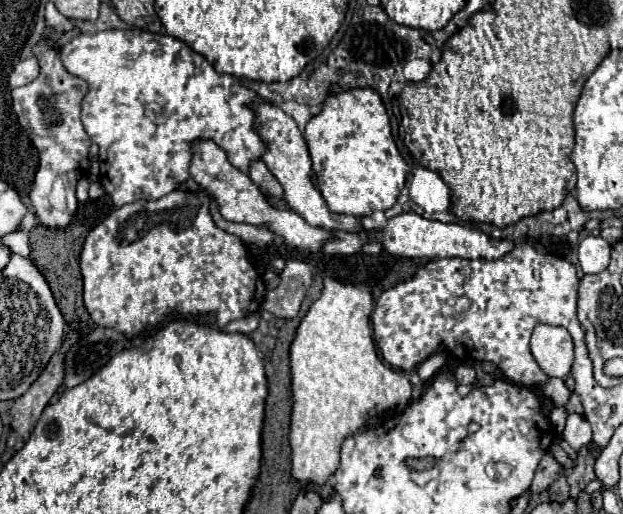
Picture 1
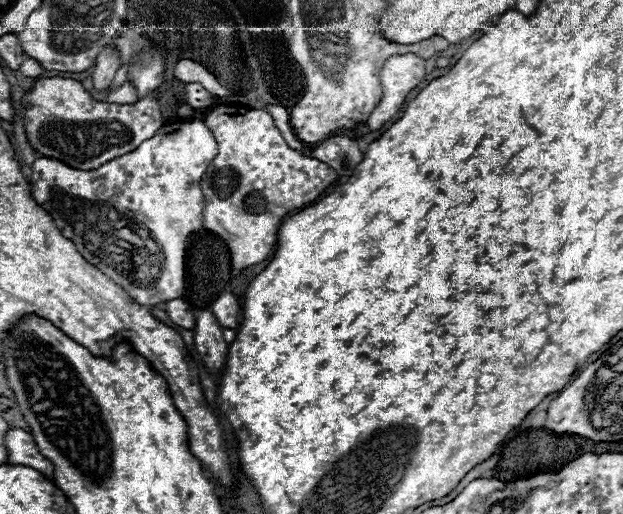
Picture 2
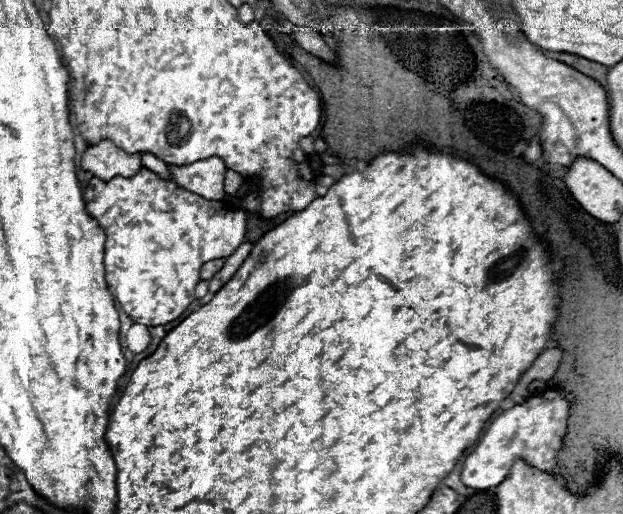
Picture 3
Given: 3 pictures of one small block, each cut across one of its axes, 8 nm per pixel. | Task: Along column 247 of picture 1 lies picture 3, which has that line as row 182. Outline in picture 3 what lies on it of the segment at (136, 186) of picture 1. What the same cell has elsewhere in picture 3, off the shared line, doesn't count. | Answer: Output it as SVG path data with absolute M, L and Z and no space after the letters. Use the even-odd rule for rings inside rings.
M146 168L132 178L116 176L108 182L92 178L84 190L86 210L106 234L108 288L122 310L144 326L176 320L194 302L200 268L210 260L228 258L244 242L246 214L242 210L204 200Z

